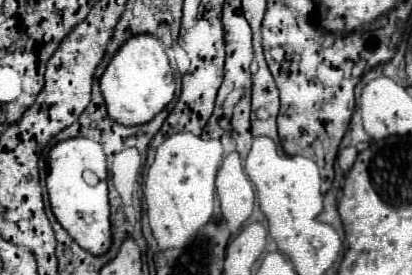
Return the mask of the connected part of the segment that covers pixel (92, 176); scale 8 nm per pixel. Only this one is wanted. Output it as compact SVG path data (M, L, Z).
M83 136L65 138L49 150L47 174L49 206L57 222L87 252L101 254L111 242L109 204L107 204L107 160L99 142Z

